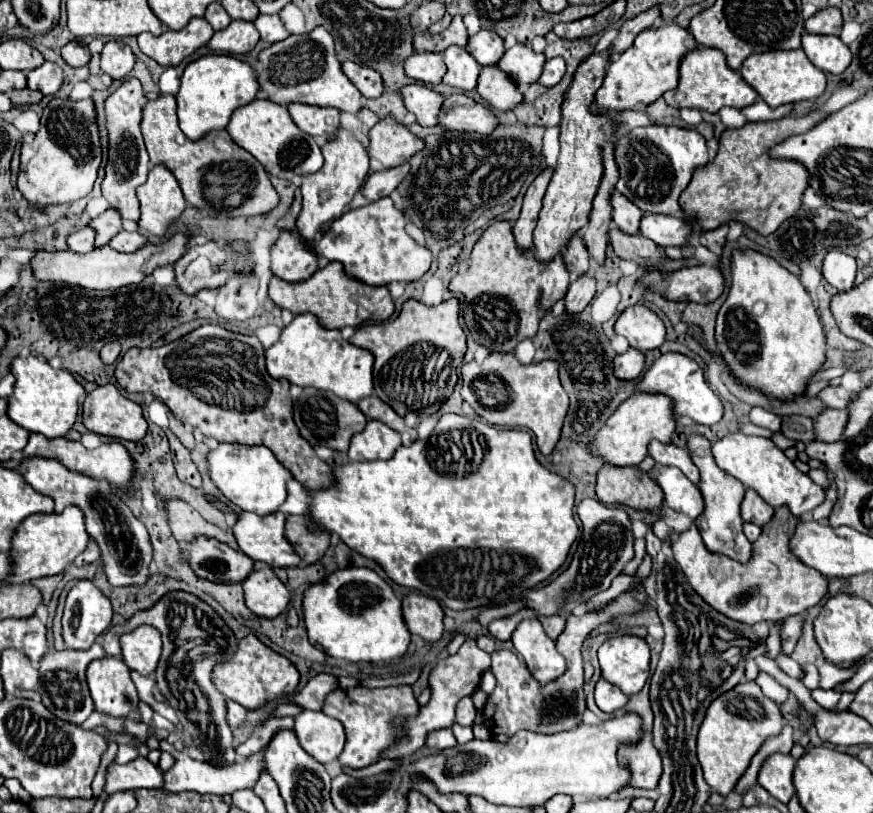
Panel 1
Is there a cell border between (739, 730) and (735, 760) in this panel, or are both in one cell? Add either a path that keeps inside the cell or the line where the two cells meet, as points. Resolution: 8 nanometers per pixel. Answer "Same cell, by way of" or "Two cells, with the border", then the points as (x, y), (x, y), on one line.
Same cell, by way of (736, 745)

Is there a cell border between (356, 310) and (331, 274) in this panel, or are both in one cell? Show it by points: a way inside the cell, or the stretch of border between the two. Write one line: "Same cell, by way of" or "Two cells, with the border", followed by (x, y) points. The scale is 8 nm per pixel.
Same cell, by way of (341, 293)

